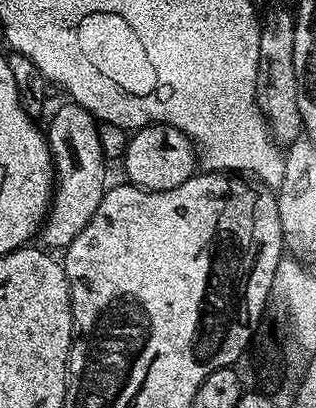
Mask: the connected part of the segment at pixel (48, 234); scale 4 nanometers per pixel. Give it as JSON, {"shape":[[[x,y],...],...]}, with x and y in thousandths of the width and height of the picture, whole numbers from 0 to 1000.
{"shape":[[[209,252],[165,279],[161,306],[146,306],[142,314],[149,360],[161,365],[168,412],[180,424],[180,449],[168,461],[149,537],[136,542],[130,561],[130,588],[133,578],[139,588],[133,596],[161,613],[177,613],[174,608],[209,613],[231,593],[231,583],[244,583],[244,574],[256,574],[256,564],[269,564],[269,554],[282,554],[282,534],[294,534],[294,525],[307,525],[307,505],[320,505],[326,473],[345,458],[345,444],[339,444],[339,407],[345,402],[326,380],[313,346],[316,306],[288,275],[259,265],[253,255]]]}

